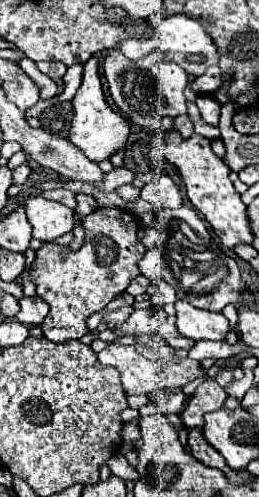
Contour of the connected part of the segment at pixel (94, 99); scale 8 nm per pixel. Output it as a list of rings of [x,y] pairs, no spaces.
[[[92,56],[86,64],[84,64],[84,76],[82,76],[82,86],[76,92],[76,96],[72,98],[72,108],[74,108],[74,120],[68,132],[68,140],[78,146],[90,160],[94,162],[102,162],[102,160],[110,160],[110,156],[114,156],[118,150],[122,150],[126,146],[128,140],[128,122],[116,114],[104,100],[104,92],[102,92],[102,84],[100,84],[100,76],[98,76],[98,58]]]

